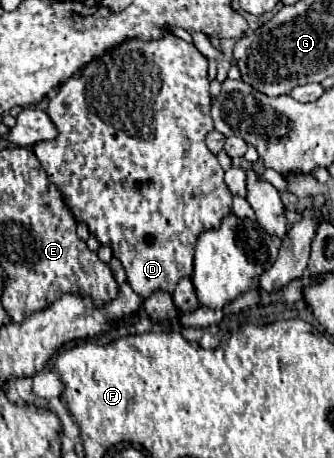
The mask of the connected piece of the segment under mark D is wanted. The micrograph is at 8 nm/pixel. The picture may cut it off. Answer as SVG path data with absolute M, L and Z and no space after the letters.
M164 35L160 39L152 39L152 41L142 41L138 37L128 39L128 45L116 45L112 49L108 49L104 55L96 57L94 61L90 61L88 65L84 65L78 73L78 77L70 77L68 81L64 81L56 95L50 99L48 105L48 115L52 119L52 123L58 129L58 137L52 141L40 141L32 147L34 155L38 157L38 161L42 163L44 171L48 173L50 181L60 189L60 193L66 199L66 205L72 209L76 221L86 221L90 233L94 233L98 237L98 241L102 245L110 245L114 251L114 257L118 257L126 269L128 275L128 283L132 285L132 289L142 297L148 299L154 291L168 291L172 293L176 283L182 277L190 277L192 275L192 251L196 245L196 239L202 231L206 229L214 229L220 225L220 219L224 215L230 213L232 207L232 193L224 183L224 169L220 167L216 155L212 155L212 151L208 151L204 139L206 133L214 129L212 119L210 119L210 79L208 79L208 61L206 57L194 47L194 43L186 43L182 39L178 39L176 35Z

